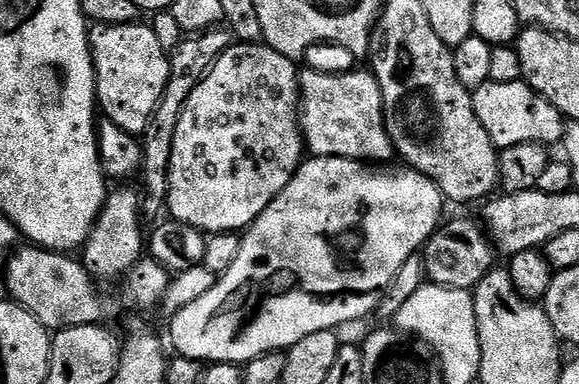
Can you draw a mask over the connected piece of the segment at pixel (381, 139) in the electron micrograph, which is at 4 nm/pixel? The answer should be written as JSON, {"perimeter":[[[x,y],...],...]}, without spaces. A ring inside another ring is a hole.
{"perimeter":[[[316,68],[300,72],[300,130],[312,156],[337,156],[361,162],[388,162],[393,159],[392,139],[384,121],[382,90],[375,75],[368,72],[319,72]]]}

